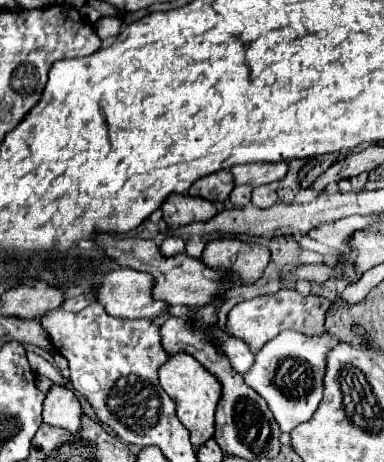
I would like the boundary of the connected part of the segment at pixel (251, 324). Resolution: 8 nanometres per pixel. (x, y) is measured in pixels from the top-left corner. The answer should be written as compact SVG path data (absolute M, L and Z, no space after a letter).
M279 290L269 296L257 296L253 300L245 300L237 304L229 312L229 322L227 328L233 336L245 340L249 348L257 354L271 338L275 338L281 330L295 330L307 336L319 336L325 334L325 314L331 308L331 300L323 296L301 296L295 290Z

